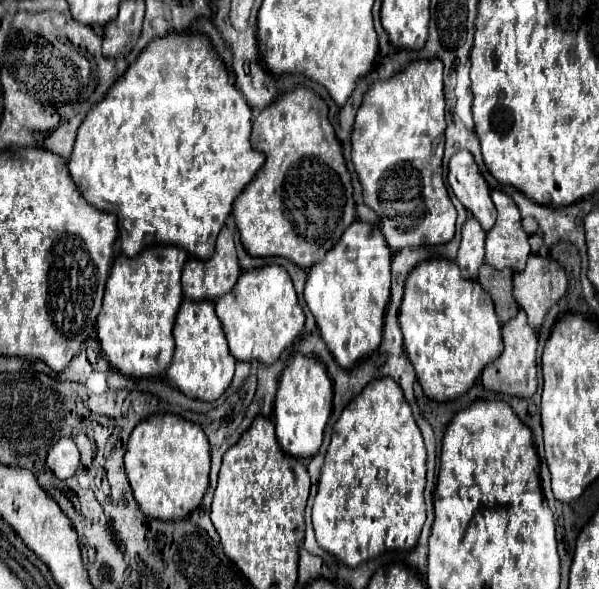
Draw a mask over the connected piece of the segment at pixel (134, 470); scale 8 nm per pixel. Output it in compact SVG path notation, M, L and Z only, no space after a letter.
M154 414L132 430L124 464L140 510L148 518L176 522L186 518L204 498L210 472L210 444L198 424L172 414Z

